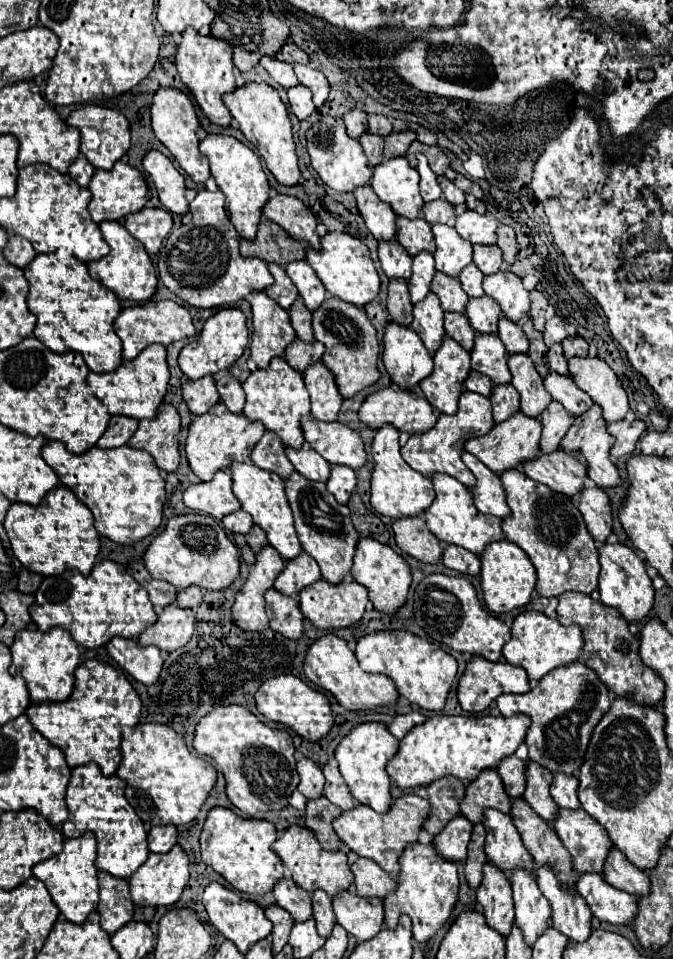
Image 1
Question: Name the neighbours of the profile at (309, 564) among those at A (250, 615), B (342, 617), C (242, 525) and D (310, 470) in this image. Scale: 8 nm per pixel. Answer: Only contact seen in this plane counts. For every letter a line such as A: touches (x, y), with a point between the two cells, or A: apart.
A: touches (279, 573)
B: touches (308, 586)
C: apart
D: apart

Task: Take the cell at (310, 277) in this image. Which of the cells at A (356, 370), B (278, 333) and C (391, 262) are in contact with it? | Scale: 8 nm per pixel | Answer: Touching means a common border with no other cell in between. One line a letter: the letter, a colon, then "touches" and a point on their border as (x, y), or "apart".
A: touches (321, 305)
B: apart
C: apart

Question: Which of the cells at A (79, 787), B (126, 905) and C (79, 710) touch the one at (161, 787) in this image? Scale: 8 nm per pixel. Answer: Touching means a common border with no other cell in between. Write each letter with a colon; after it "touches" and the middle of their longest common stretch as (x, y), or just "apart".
A: touches (126, 798)
B: apart
C: touches (120, 744)

